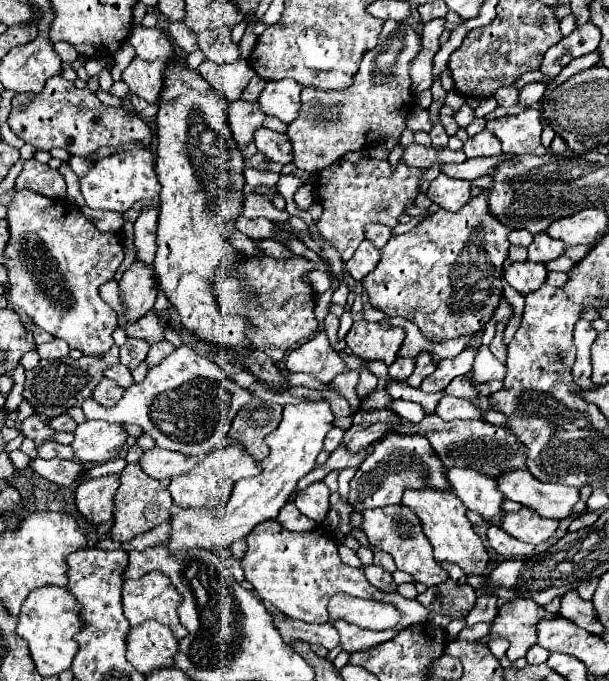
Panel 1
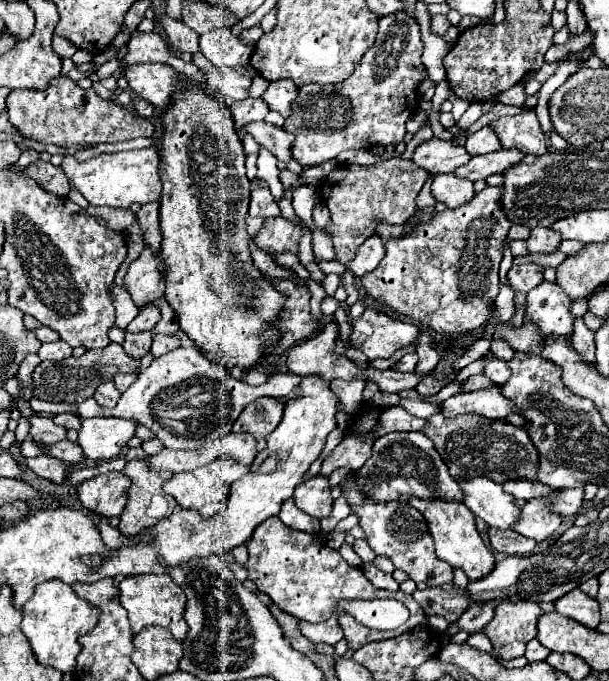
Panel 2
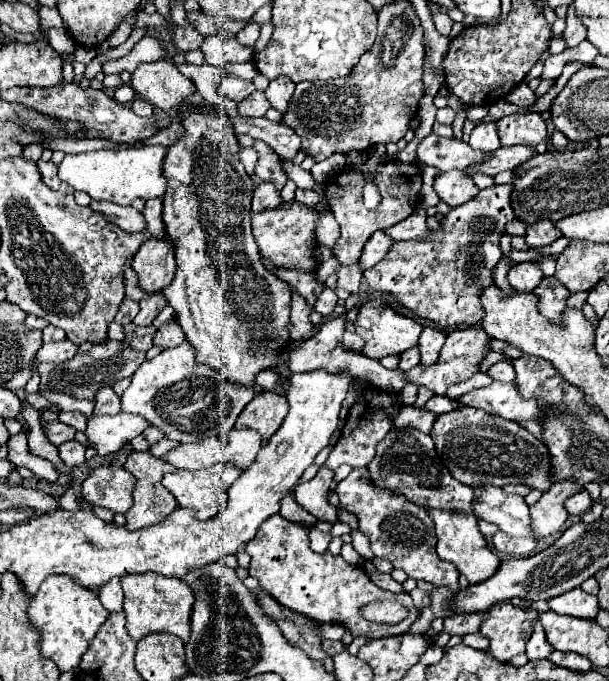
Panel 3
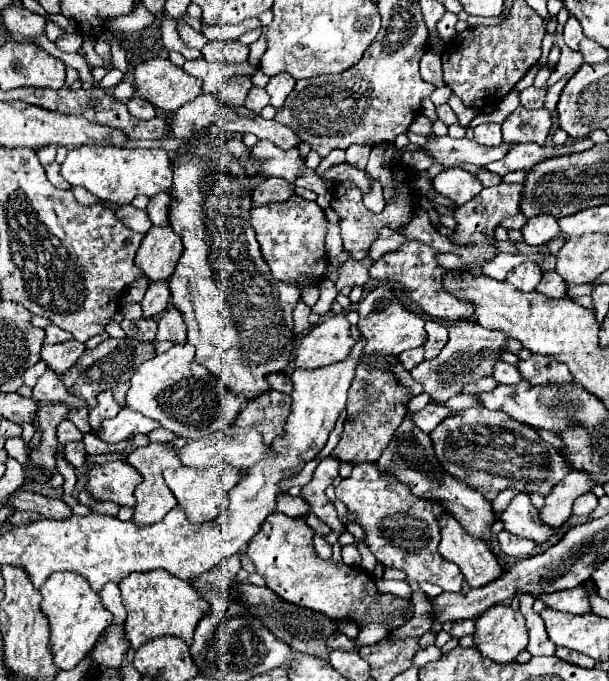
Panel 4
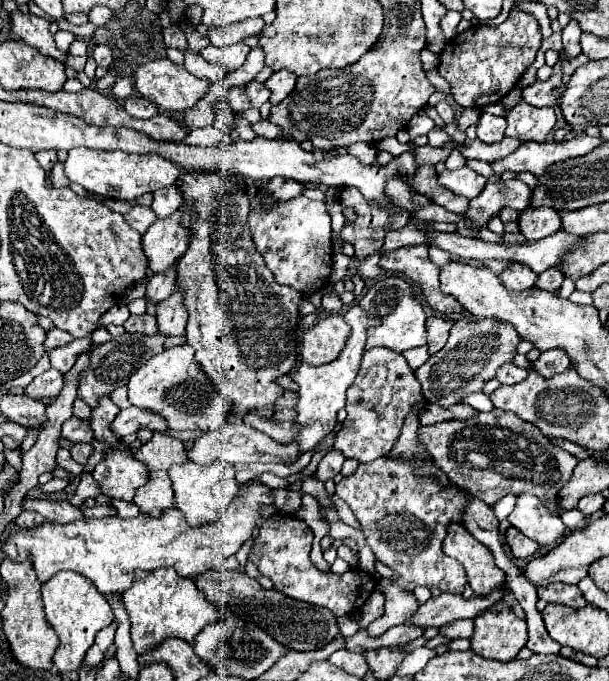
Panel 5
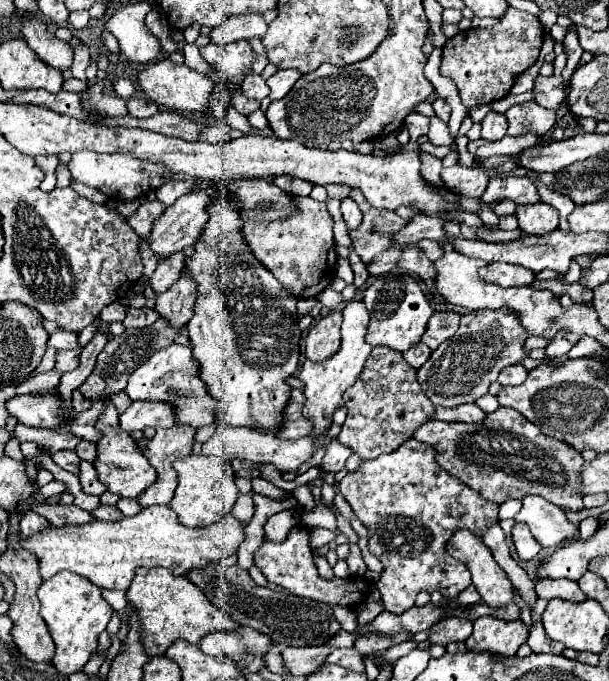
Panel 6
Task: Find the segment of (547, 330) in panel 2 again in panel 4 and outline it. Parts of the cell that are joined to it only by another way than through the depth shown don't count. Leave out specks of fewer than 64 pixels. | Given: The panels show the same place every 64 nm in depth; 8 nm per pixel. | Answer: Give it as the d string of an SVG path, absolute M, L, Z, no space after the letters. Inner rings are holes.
M548 270L544 272L540 284L536 286L538 292L546 294L548 298L564 298L566 296L566 284L564 278L556 272L556 270Z

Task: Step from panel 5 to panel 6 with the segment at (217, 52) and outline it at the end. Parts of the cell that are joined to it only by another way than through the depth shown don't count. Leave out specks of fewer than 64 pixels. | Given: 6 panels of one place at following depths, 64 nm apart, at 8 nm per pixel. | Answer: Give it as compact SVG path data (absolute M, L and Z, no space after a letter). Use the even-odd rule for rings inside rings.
M236 40L228 46L218 46L216 42L208 42L200 48L200 54L206 62L216 64L228 80L234 84L232 90L240 88L240 82L250 72L254 62L254 50L248 40Z

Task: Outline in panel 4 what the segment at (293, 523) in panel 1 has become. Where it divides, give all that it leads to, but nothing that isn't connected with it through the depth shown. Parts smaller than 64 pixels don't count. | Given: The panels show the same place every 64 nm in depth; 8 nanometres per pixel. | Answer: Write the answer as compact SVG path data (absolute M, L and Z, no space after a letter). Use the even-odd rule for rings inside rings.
M282 492L282 496L278 498L276 510L286 514L286 516L306 516L308 514L308 504L304 500L300 500L300 496L292 496L288 492Z

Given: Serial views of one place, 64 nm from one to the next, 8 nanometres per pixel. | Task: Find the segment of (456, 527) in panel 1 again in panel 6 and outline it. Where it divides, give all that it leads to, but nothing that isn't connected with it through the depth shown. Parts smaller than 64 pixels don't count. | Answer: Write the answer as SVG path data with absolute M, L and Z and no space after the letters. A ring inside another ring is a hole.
M456 532L456 536L452 536L448 542L448 554L468 566L472 584L488 606L498 608L514 602L514 586L510 578L496 564L492 552L484 548L480 538L472 536L470 532Z

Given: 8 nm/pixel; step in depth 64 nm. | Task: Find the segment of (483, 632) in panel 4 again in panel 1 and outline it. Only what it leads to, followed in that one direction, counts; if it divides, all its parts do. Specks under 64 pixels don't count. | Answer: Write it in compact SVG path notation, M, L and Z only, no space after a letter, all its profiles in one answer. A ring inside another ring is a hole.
M516 598L512 602L506 602L498 608L496 618L490 624L490 638L504 638L510 642L510 648L506 652L506 658L510 662L526 656L526 650L536 644L536 624L542 618L548 618L548 614L542 606L538 606L532 600Z

